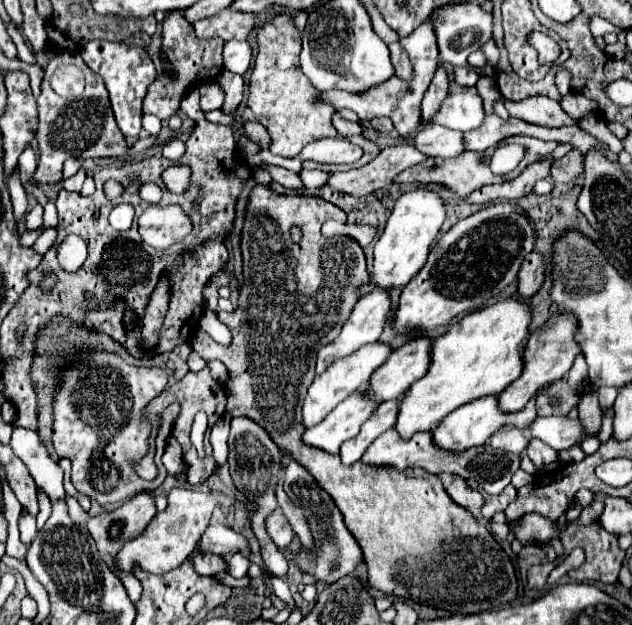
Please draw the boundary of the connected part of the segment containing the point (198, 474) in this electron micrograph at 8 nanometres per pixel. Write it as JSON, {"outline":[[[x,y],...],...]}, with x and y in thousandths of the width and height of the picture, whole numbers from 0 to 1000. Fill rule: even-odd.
{"outline":[[[294,738],[297,741],[297,773],[313,776],[329,766],[339,754],[339,738]]]}

